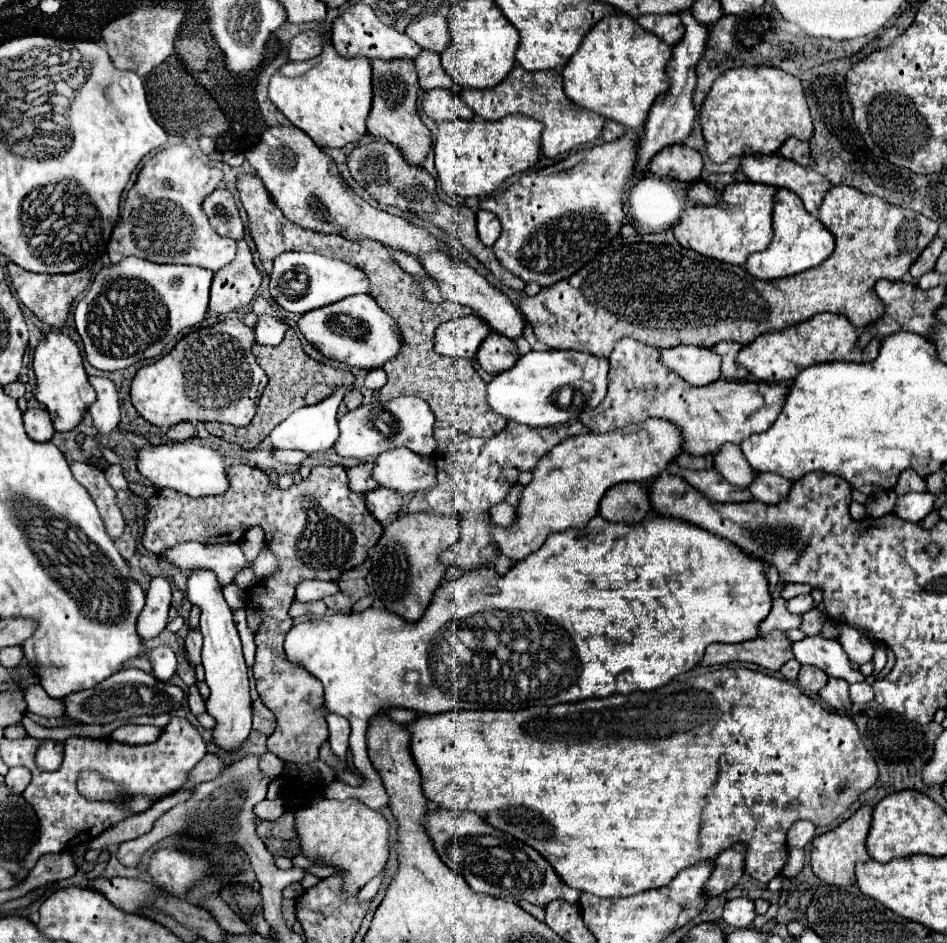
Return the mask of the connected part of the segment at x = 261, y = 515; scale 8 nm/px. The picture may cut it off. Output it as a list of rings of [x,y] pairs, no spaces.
[[[234,464],[228,468],[228,492],[218,496],[200,496],[190,498],[176,490],[158,490],[146,504],[148,514],[144,520],[144,536],[142,544],[150,552],[162,552],[183,542],[204,542],[204,544],[218,544],[218,542],[240,542],[248,528],[260,526],[264,530],[264,542],[276,556],[280,556],[280,572],[270,576],[262,582],[262,586],[248,588],[246,604],[262,612],[262,624],[256,632],[256,662],[254,662],[254,680],[260,700],[266,708],[270,708],[276,716],[276,730],[268,736],[268,752],[274,752],[284,762],[294,764],[308,764],[318,758],[318,750],[324,740],[328,740],[328,728],[324,720],[324,696],[322,684],[312,674],[304,672],[304,668],[296,668],[288,656],[284,656],[284,638],[292,628],[292,618],[288,608],[295,600],[296,586],[302,580],[322,576],[322,580],[338,580],[344,572],[356,568],[368,558],[370,548],[378,542],[382,534],[380,522],[368,512],[364,504],[364,494],[356,494],[348,488],[348,476],[342,466],[316,466],[312,468],[310,476],[304,478],[300,484],[292,484],[290,488],[280,488],[268,480],[268,474],[250,468],[246,464]]]

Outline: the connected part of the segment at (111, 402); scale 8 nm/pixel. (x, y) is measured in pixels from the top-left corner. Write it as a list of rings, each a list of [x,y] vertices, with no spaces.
[[[90,376],[90,384],[98,394],[98,400],[90,406],[88,414],[94,418],[94,426],[102,434],[110,434],[120,424],[120,404],[114,382],[106,376]]]

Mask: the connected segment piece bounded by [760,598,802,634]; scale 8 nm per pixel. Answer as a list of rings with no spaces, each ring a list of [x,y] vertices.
[[[776,598],[776,600],[774,600],[774,606],[772,606],[772,612],[770,612],[768,618],[760,624],[760,634],[774,632],[774,630],[782,630],[782,632],[784,632],[784,630],[798,628],[798,626],[800,626],[800,620],[802,620],[802,616],[796,616],[796,614],[788,612],[784,598]]]

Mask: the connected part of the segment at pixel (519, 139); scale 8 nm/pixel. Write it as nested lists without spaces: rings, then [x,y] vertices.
[[[510,114],[502,120],[488,122],[482,118],[474,120],[452,120],[438,124],[438,136],[434,140],[434,154],[436,154],[436,170],[442,182],[442,188],[448,196],[486,196],[494,192],[506,178],[526,172],[532,168],[540,158],[540,134],[544,124],[522,114]]]

